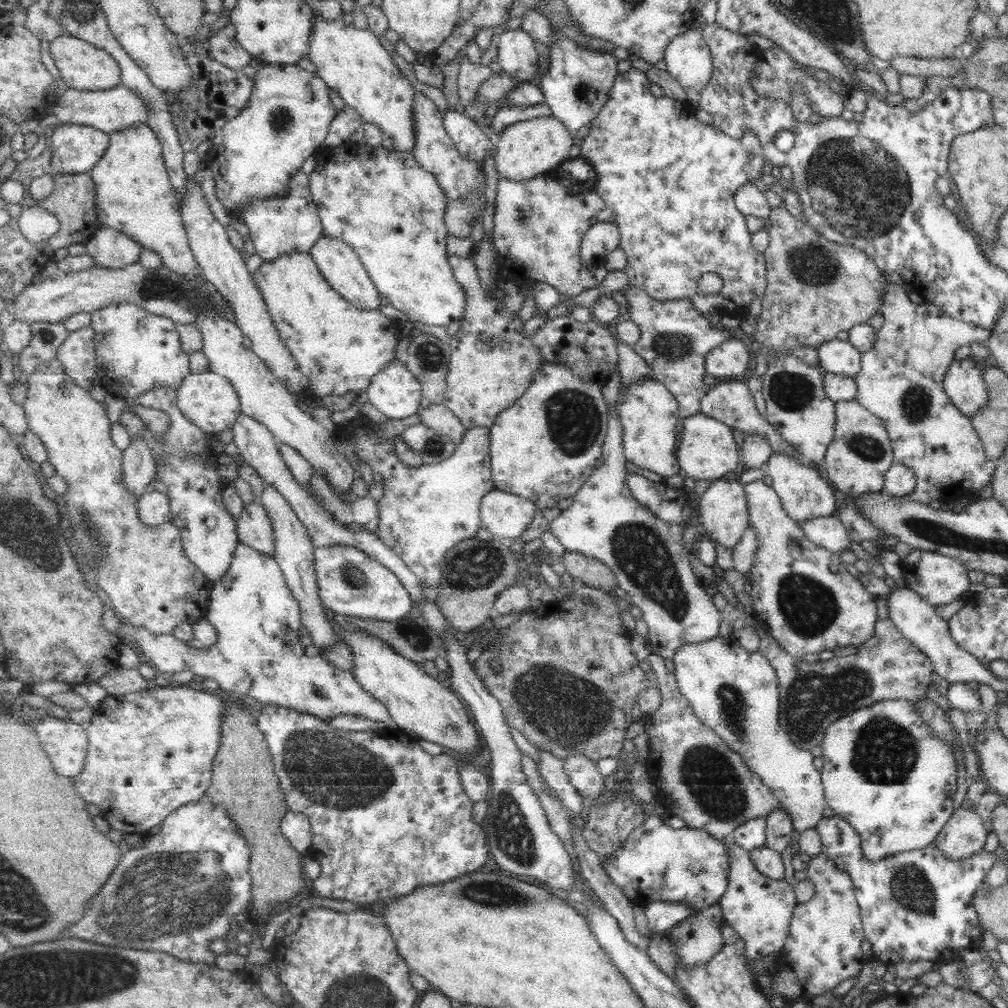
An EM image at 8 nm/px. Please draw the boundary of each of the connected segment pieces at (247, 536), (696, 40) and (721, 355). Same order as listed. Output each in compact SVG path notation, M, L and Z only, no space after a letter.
M262 502L247 504L239 517L241 542L270 556L277 554L277 533L273 517Z
M699 26L673 40L667 50L667 69L684 85L689 103L700 109L702 89L716 70Z
M728 338L706 355L706 372L715 378L731 378L734 381L736 376L742 378L742 374L746 374L748 358L746 346Z

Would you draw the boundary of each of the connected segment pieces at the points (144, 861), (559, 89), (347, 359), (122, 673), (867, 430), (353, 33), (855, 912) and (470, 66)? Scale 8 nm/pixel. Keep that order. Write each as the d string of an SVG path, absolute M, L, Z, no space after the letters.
M207 798L186 804L185 807L179 808L176 812L166 819L162 825L161 831L157 835L152 835L150 840L143 843L143 846L137 845L122 858L121 866L114 871L112 878L108 880L108 884L104 890L92 900L94 904L88 906L86 910L86 918L76 924L70 932L64 934L64 938L74 938L80 936L84 940L98 940L100 944L110 944L110 946L118 946L118 948L134 948L134 950L158 950L160 952L168 952L172 956L178 956L180 960L186 960L188 964L210 964L216 966L218 964L218 954L212 950L212 942L218 938L225 939L232 932L232 920L240 914L246 912L246 908L252 904L254 898L252 876L252 848L249 841L246 840L246 834L242 832L242 828L238 828L237 821L230 816L230 812L226 812L226 808L222 804L214 804L212 800Z
M556 30L558 42L550 48L550 68L539 82L544 89L547 104L574 136L588 124L593 124L605 111L612 98L619 75L618 59L613 53L580 48L566 34Z
M310 253L281 256L269 264L262 264L254 275L282 340L289 345L302 372L310 378L311 395L308 397L346 396L348 392L358 395L363 390L368 392L373 378L398 358L398 341L402 342L402 331L398 332L401 322L386 316L380 309L361 309L346 299L330 284Z
M120 666L118 670L110 672L102 680L98 680L98 683L108 689L110 694L120 695L148 690L155 687L158 682L146 680L138 669L123 668Z
M856 400L835 402L834 438L828 444L821 463L824 476L840 498L882 491L884 476L894 463L886 425Z
M316 14L316 28L312 36L312 52L310 58L316 65L316 72L331 86L338 91L345 99L345 102L357 110L366 123L376 124L385 132L385 142L383 147L390 151L407 152L414 151L418 147L417 94L412 80L396 66L393 53L390 54L377 33L370 29L357 28L350 19L342 15L338 19L325 19Z
M824 852L808 862L805 874L814 883L814 896L812 900L798 903L794 908L782 950L789 969L782 971L779 976L773 975L772 986L786 999L810 1003L813 997L830 993L840 982L859 974L866 957L860 949L865 938L860 907L850 875L838 871L826 859Z
M468 55L462 57L460 67L458 80L460 98L462 104L472 104L477 100L476 95L478 95L482 85L495 73L489 66L474 64Z

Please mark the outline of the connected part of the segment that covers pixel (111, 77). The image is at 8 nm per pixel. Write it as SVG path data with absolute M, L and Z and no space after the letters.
M62 34L51 43L51 56L66 84L85 91L105 91L123 85L123 70L110 52L81 37Z

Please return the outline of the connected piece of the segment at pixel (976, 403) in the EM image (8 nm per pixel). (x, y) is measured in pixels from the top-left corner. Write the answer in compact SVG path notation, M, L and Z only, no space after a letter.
M976 356L960 360L954 358L944 377L944 392L952 404L968 418L988 403L983 371Z

